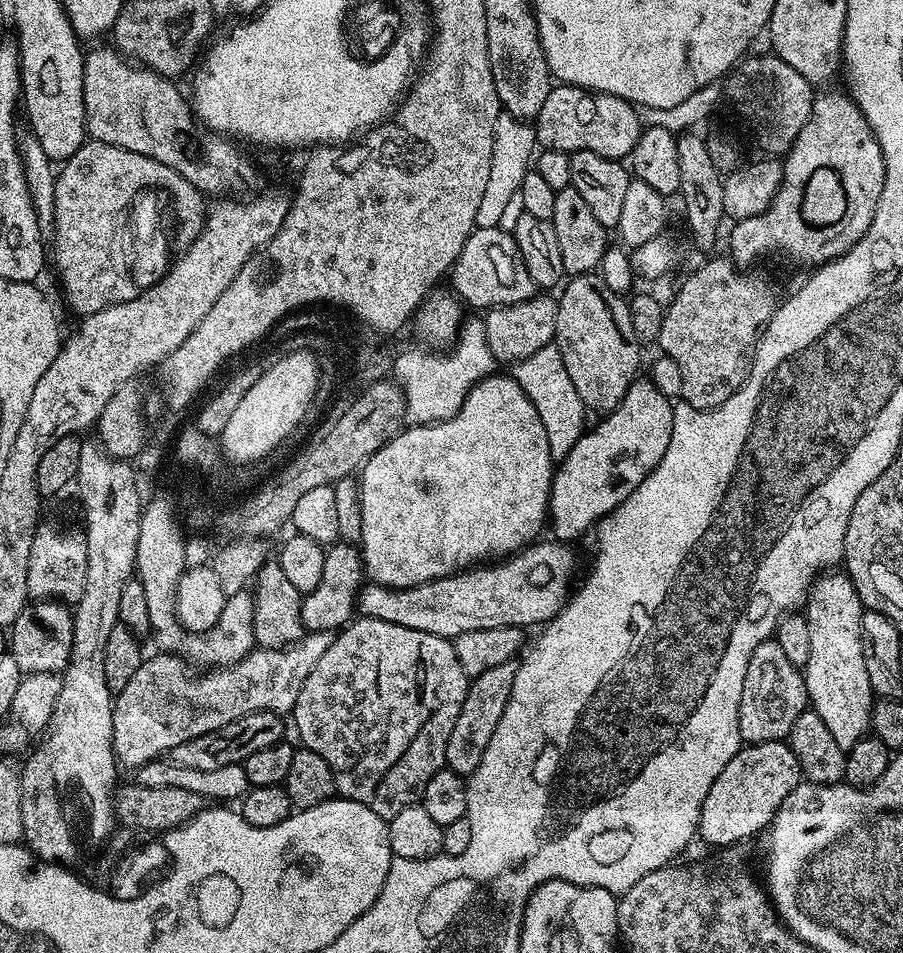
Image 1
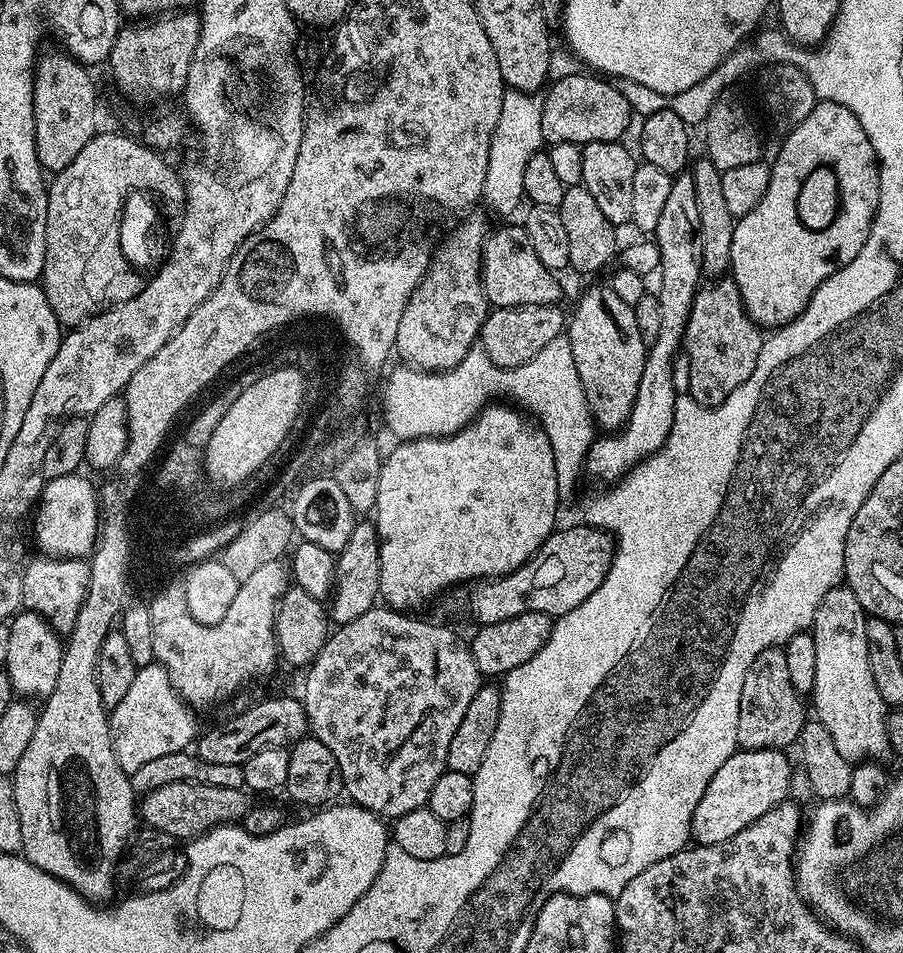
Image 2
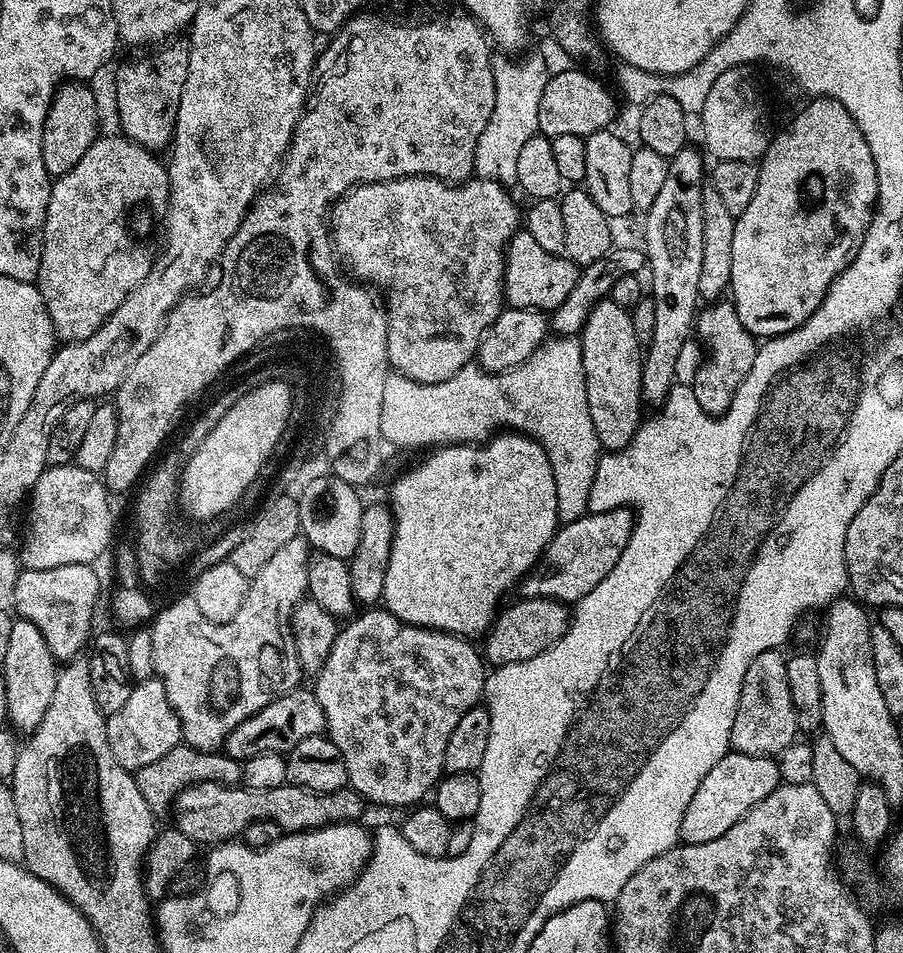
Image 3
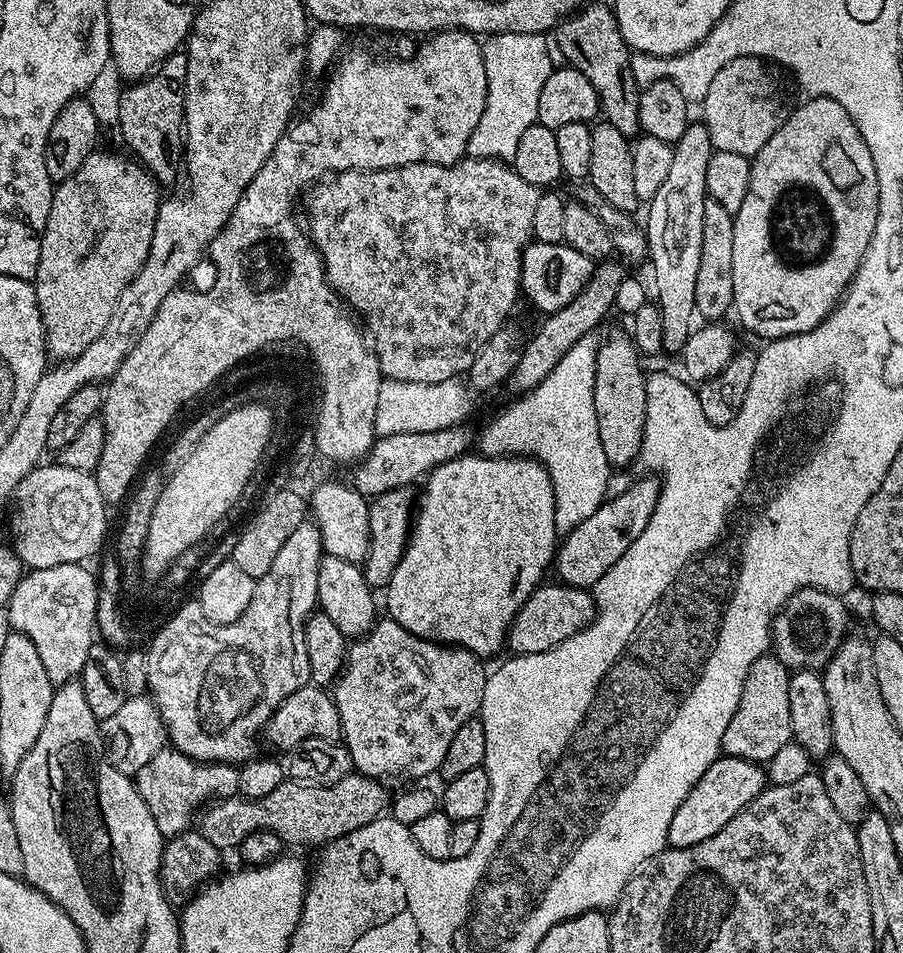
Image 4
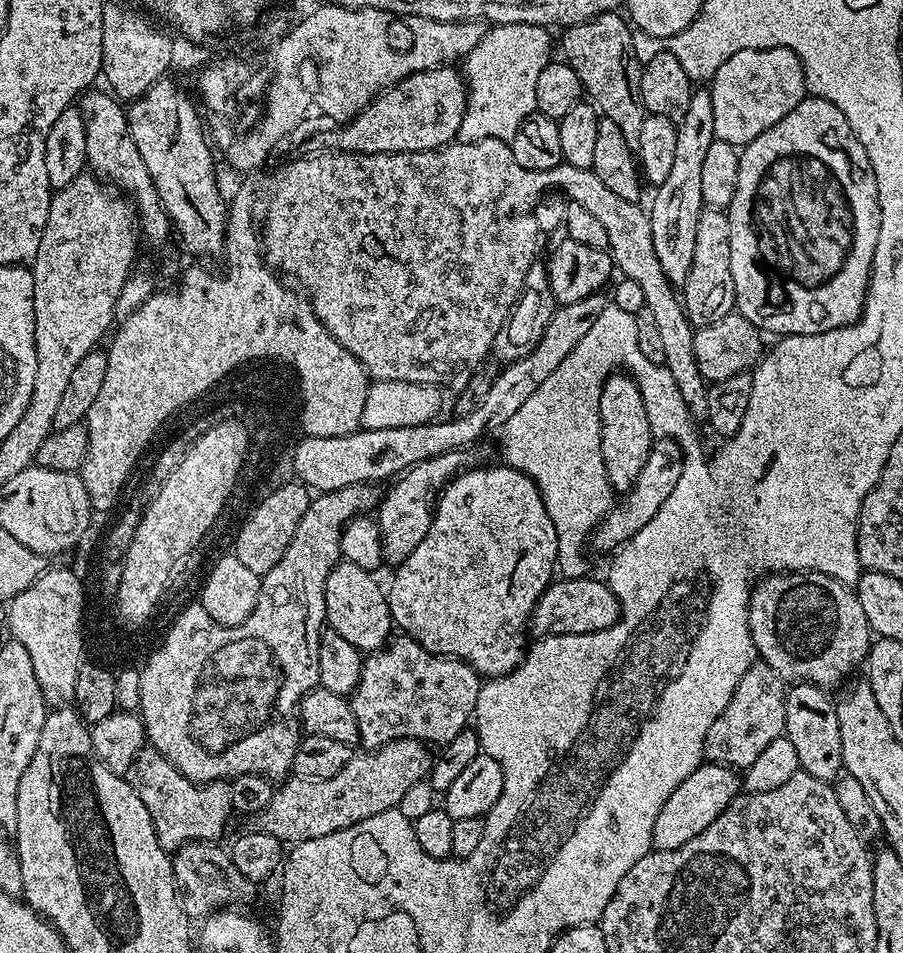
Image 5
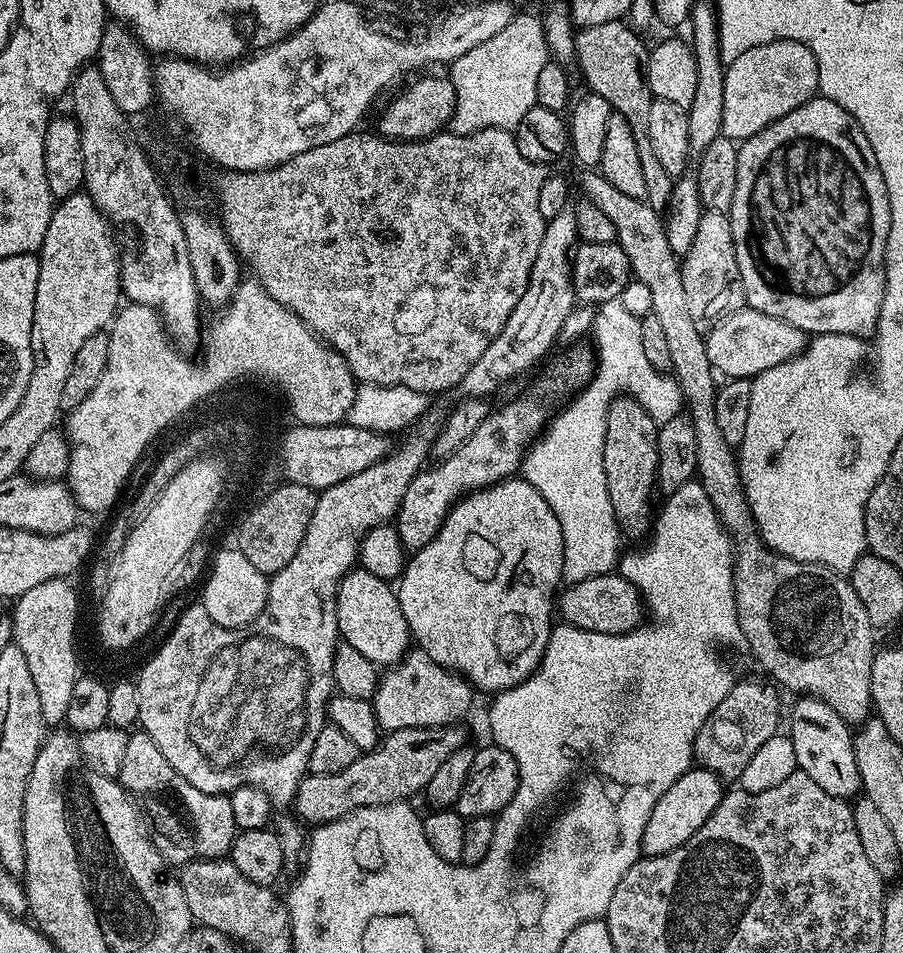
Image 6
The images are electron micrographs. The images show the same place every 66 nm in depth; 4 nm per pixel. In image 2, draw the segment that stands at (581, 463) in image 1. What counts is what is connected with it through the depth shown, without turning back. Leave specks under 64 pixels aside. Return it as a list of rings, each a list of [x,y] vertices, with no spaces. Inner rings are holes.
[[[690,174],[677,175],[662,206],[662,214],[658,217],[654,233],[660,251],[658,338],[654,338],[654,342],[647,345],[642,366],[642,382],[638,382],[638,398],[634,398],[634,406],[623,428],[601,435],[601,440],[600,437],[593,439],[588,451],[586,472],[596,480],[616,482],[627,476],[641,460],[656,453],[672,429],[678,395],[672,382],[672,362],[681,351],[685,324],[694,298],[702,287],[699,230],[694,178]]]

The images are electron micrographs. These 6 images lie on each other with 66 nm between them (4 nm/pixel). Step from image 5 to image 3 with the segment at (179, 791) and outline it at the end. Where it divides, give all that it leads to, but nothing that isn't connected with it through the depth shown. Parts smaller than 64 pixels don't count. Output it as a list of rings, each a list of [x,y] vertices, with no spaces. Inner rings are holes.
[[[181,742],[177,748],[170,750],[170,754],[162,754],[158,762],[150,762],[150,766],[135,769],[134,775],[138,790],[142,790],[142,798],[146,798],[152,813],[161,814],[167,813],[179,792],[192,784],[215,780],[218,784],[239,785],[242,780],[242,764],[224,755],[223,751],[203,752]]]

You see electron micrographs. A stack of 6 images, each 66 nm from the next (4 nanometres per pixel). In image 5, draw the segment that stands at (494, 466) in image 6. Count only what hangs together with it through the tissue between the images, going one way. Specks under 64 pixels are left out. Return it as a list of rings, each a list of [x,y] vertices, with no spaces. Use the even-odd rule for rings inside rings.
[[[472,450],[447,452],[439,455],[438,458],[416,464],[399,478],[391,481],[392,489],[388,493],[386,491],[383,493],[374,516],[380,528],[385,565],[399,566],[402,562],[406,562],[406,558],[410,558],[410,554],[414,554],[418,542],[426,538],[426,530],[430,530],[440,493],[455,476],[460,475],[462,470],[468,470],[477,463],[474,453],[475,451]]]

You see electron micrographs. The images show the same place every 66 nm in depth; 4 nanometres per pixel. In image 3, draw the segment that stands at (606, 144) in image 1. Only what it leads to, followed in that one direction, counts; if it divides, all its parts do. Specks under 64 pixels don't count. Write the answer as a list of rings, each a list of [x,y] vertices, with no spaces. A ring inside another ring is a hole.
[[[568,68],[557,76],[556,73],[549,75],[546,90],[542,90],[542,99],[538,102],[539,135],[551,138],[558,134],[574,134],[586,138],[608,128],[615,116],[616,100],[607,88],[590,73]]]

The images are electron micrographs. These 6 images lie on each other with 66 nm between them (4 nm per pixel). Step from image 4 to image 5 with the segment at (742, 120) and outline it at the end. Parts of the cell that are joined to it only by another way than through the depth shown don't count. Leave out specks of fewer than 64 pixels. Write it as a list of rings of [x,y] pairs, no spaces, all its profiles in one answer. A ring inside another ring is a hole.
[[[759,48],[738,50],[734,58],[726,58],[713,74],[710,91],[714,102],[714,134],[722,142],[743,146],[754,142],[758,134],[770,130],[798,102],[806,99],[808,92],[804,66],[798,54],[789,48]]]

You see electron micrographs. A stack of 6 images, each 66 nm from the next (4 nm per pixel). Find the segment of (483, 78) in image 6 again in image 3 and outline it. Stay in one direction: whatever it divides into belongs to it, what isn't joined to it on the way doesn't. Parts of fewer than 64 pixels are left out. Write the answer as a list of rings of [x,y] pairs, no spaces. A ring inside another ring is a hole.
[[[528,56],[525,60],[496,58],[493,59],[492,69],[496,91],[494,114],[490,114],[490,122],[486,122],[486,130],[482,130],[482,136],[478,138],[472,166],[477,177],[498,180],[508,186],[518,174],[518,153],[522,146],[526,146],[526,142],[539,133],[538,102],[542,99],[542,90],[546,90],[550,69],[540,56]]]

